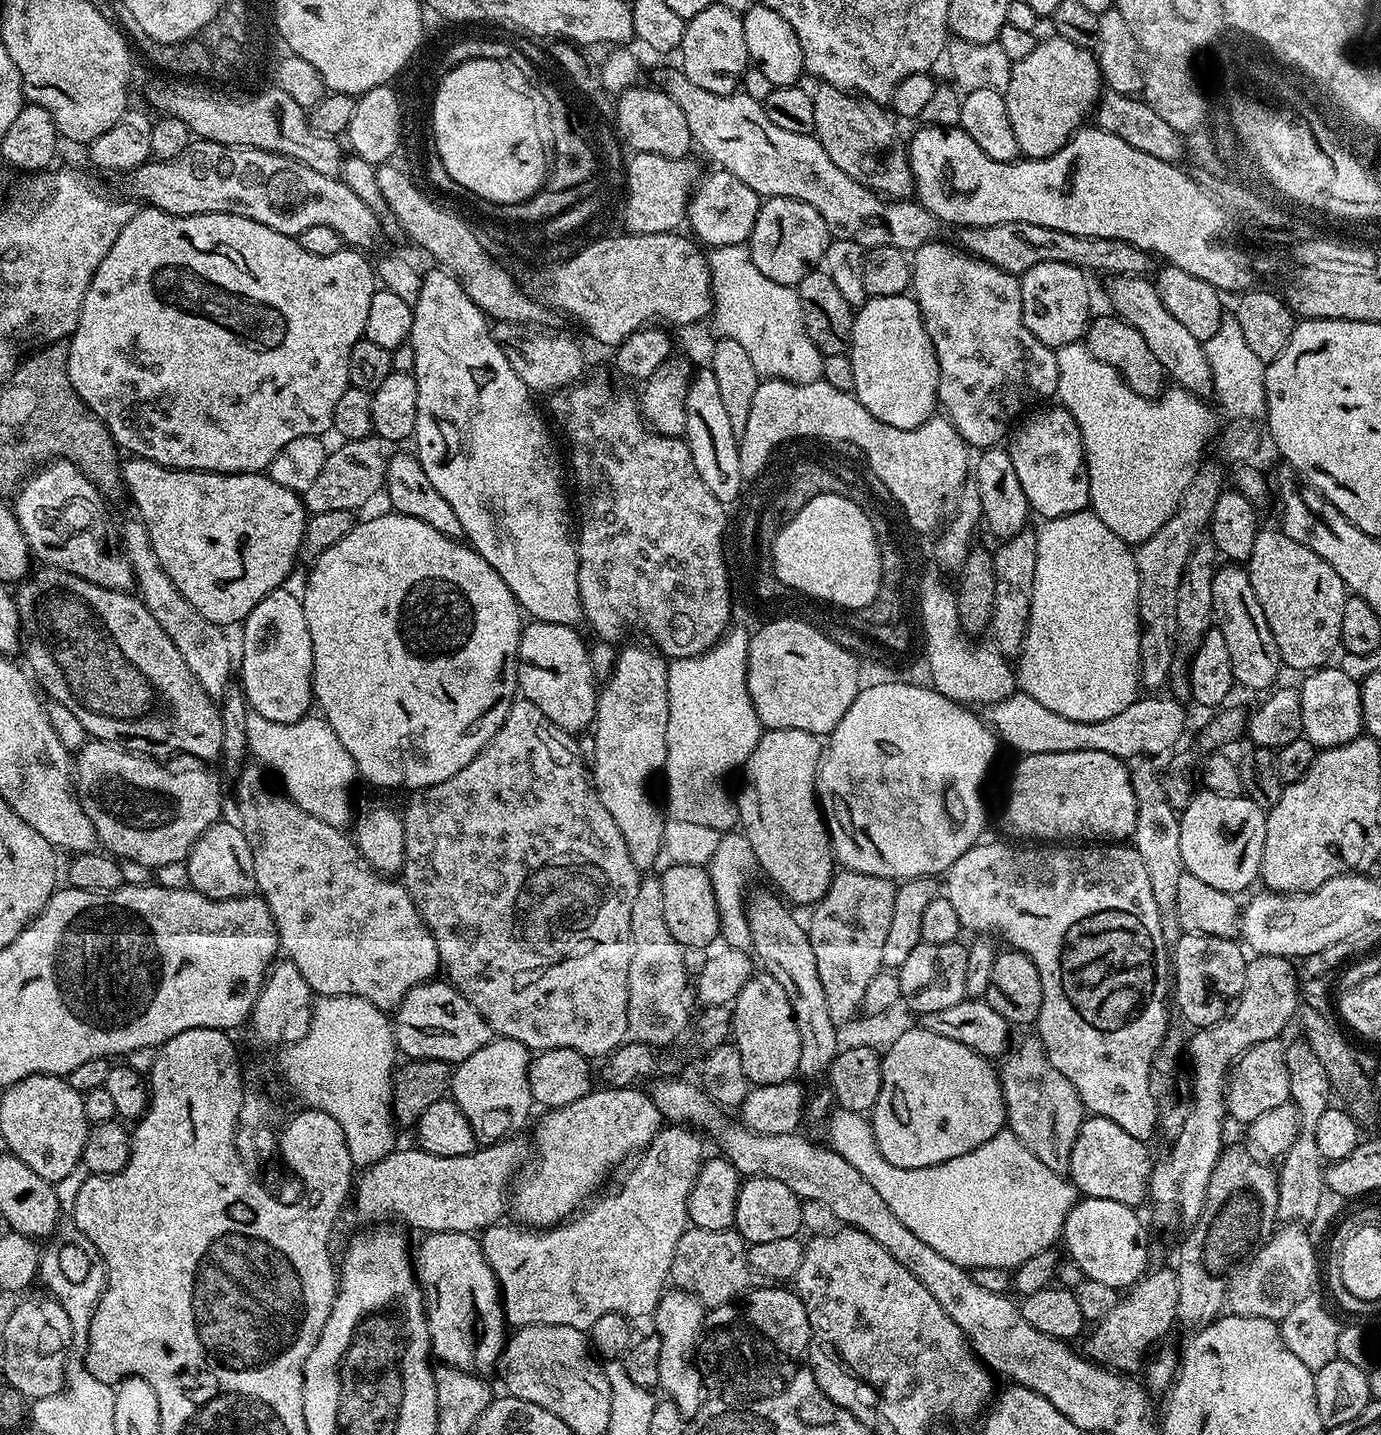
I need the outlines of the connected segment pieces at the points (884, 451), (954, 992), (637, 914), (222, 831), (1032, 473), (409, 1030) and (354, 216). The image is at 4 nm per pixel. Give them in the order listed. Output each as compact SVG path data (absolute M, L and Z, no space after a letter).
M764 378L758 390L754 390L746 434L738 438L738 462L745 481L754 481L754 474L764 465L768 449L780 440L780 436L796 436L796 432L820 432L820 436L843 437L863 445L880 477L888 481L889 488L904 501L904 507L910 510L909 515L918 526L932 527L936 524L943 529L957 511L970 476L970 449L951 420L943 415L933 415L922 426L902 430L886 426L886 422L874 418L874 414L862 406L857 396L850 392L837 392L822 378L809 384Z
M921 942L914 946L914 950L906 957L906 962L898 970L900 978L900 999L903 1007L908 1007L915 1014L933 1012L934 1010L946 1010L946 1006L954 1006L960 1000L965 999L966 990L966 958L967 947L963 943L954 944L926 944Z
M645 875L638 886L638 894L634 894L634 906L630 909L630 934L632 935L632 957L630 958L630 970L628 971L628 1031L633 1041L647 1044L657 1050L663 1049L663 1044L672 1044L680 1035L687 1033L690 1028L690 1012L688 1016L688 1000L690 1004L690 970L684 964L685 949L670 934L670 926L666 926L666 918L662 914L662 886L659 875Z
M217 822L197 838L188 851L188 882L195 892L206 898L229 900L251 896L256 892L252 848L246 842L244 831L235 823Z
M1048 406L1029 411L1011 429L1006 447L1018 473L1018 482L1022 482L1022 494L1026 494L1029 509L1049 521L1089 507L1088 463L1078 422L1062 406L1044 407Z
M447 982L416 984L394 1010L392 1033L408 1060L437 1060L453 1066L482 1050L493 1038L492 1027L464 995Z
M196 138L186 150L182 150L182 154L178 154L178 158L153 158L127 173L126 180L129 197L137 196L132 198L144 200L140 202L175 216L197 216L211 212L234 214L250 218L262 226L270 226L270 230L278 230L293 238L298 238L302 230L310 230L310 226L330 226L330 230L339 234L345 245L360 250L368 250L375 242L376 235L382 232L380 221L370 206L366 206L366 202L362 202L362 198L358 198L358 194L354 194L354 190L350 190L350 186L343 184L336 176L318 174L318 170L310 170L310 166L288 156L257 148L240 148L236 144L219 144Z

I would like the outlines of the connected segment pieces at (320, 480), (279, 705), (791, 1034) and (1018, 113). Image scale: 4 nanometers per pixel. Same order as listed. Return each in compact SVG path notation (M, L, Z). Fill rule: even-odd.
M373 434L366 438L358 438L357 440L346 440L337 443L337 448L334 447L329 451L326 462L322 466L322 471L319 472L318 478L314 478L314 483L310 485L310 490L302 493L302 499L305 508L309 513L317 512L322 514L326 510L346 510L347 512L356 512L360 510L363 504L368 504L376 495L381 495L382 489L386 484L388 474L389 453L384 453L386 448L385 441L379 436Z
M287 587L275 588L266 598L262 598L250 610L248 617L242 622L244 628L244 653L238 656L238 674L242 681L245 701L253 712L262 714L262 718L270 718L270 722L298 722L309 715L313 707L312 695L312 643L310 630L306 626L306 614L301 597L287 592Z
M753 974L737 994L732 1009L731 1039L742 1054L742 1070L753 1085L781 1084L798 1073L798 1026L786 990L767 974Z
M1049 36L1049 40L1041 39L1026 58L1013 63L1010 82L1002 93L1020 156L1029 160L1054 155L1087 116L1089 119L1102 95L1100 62L1095 55L1061 36Z

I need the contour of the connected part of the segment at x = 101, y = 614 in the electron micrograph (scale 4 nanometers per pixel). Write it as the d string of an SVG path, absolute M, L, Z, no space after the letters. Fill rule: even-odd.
M40 566L36 569L15 589L14 599L16 601L16 609L20 615L20 630L22 633L23 643L28 644L28 664L27 667L30 669L31 675L34 677L35 683L39 685L45 693L46 691L52 695L51 699L57 704L66 706L66 710L70 710L74 714L74 718L78 718L78 722L82 722L85 733L89 737L95 738L97 740L104 741L105 744L115 744L125 750L131 750L137 754L156 754L152 752L185 752L188 756L197 756L197 761L208 762L204 760L217 759L220 756L220 747L222 746L222 718L220 717L220 709L218 707L217 701L212 697L208 696L206 690L195 680L194 674L186 666L186 662L183 661L182 655L175 649L174 642L171 641L171 636L166 634L165 630L162 630L161 626L158 624L157 618L154 618L153 614L150 614L150 610L144 605L143 601L140 599L139 595L133 594L131 591L119 592L118 590L110 590L109 588L103 588L98 586L94 582L86 582L86 578L76 577L72 573L67 573L66 570L61 568L49 568L47 566Z

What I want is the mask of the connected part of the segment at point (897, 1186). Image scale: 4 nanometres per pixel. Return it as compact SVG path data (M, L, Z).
M836 1106L826 1117L828 1124L827 1147L837 1152L890 1206L898 1222L903 1222L913 1234L918 1234L926 1246L938 1250L942 1258L950 1258L959 1268L1006 1268L1015 1270L1026 1258L1034 1258L1034 1254L1047 1252L1052 1243L1061 1239L1064 1223L1070 1210L1076 1204L1078 1193L1071 1179L1061 1173L1050 1170L1050 1166L1038 1162L1030 1150L1013 1132L1007 1130L994 1134L990 1142L982 1142L978 1150L970 1150L970 1154L962 1154L962 1158L950 1158L950 1162L942 1162L938 1166L925 1168L903 1168L890 1166L876 1145L874 1130L866 1119L865 1113L846 1110Z

